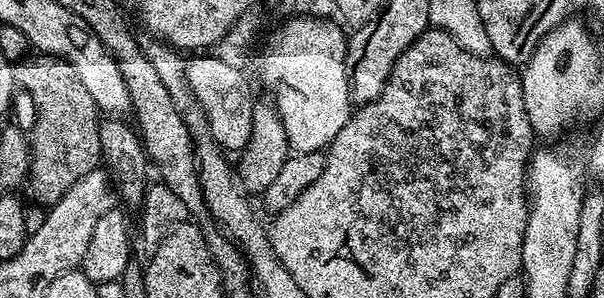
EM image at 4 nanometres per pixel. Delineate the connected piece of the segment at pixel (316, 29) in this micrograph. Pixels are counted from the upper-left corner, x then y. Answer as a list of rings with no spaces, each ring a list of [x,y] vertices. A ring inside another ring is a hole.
[[[315,17],[290,18],[276,25],[276,30],[268,36],[267,47],[259,58],[259,66],[263,69],[263,82],[271,89],[270,97],[275,103],[275,109],[283,117],[288,147],[301,154],[308,154],[314,150],[326,151],[337,132],[345,128],[353,113],[347,64],[348,35],[343,35],[344,27],[338,21],[335,23],[327,18]]]

